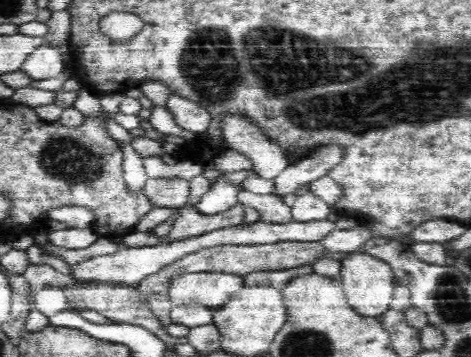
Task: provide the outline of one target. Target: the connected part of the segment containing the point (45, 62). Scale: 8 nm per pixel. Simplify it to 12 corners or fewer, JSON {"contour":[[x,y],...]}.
{"contour":[[48,44],[37,47],[19,70],[32,80],[57,77],[66,66]]}

